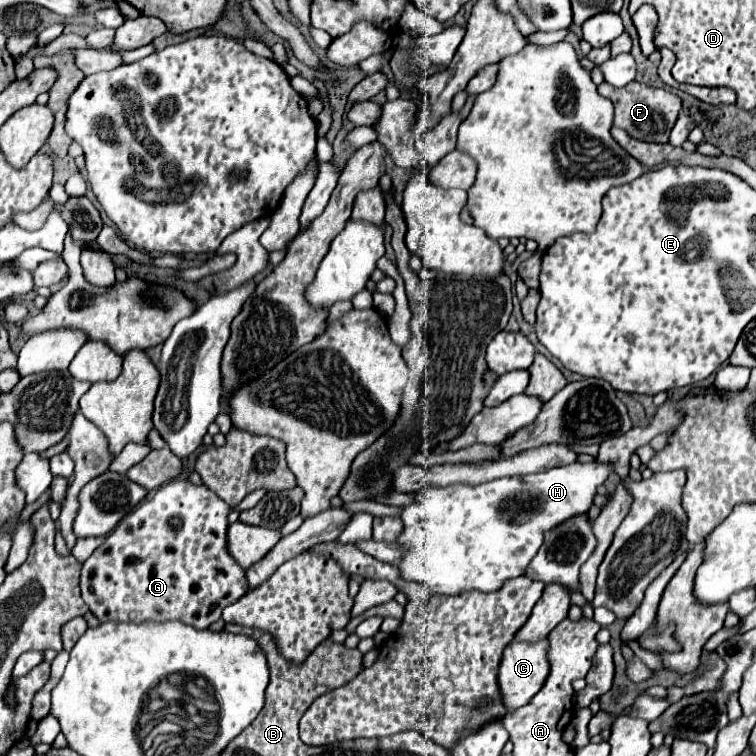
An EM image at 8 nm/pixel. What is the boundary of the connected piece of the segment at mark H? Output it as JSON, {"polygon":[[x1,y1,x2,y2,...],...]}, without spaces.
{"polygon":[[597,460,591,464,567,464,559,468,551,468,541,474,527,476,505,476,497,480,489,480,483,484,449,484,443,488,423,488,417,492,415,500,403,506,403,532,399,534,397,546,403,550,401,560,395,564,399,568,399,576,407,582,421,582,431,590,431,594,463,594,471,590,479,592,495,592,507,580,523,576,529,562,537,554,543,544,543,536,547,530,563,524,563,520,585,516,593,506,593,498,597,494,597,486,601,486,611,468,607,464,599,464]]}

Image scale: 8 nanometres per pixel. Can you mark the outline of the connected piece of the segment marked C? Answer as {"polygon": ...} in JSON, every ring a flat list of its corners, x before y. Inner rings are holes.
{"polygon":[[547,638,535,644,511,642,509,648,503,652,503,660,499,666,499,690,503,692,503,702,509,710,525,706,541,688,543,680,547,680,549,660,547,660]]}

